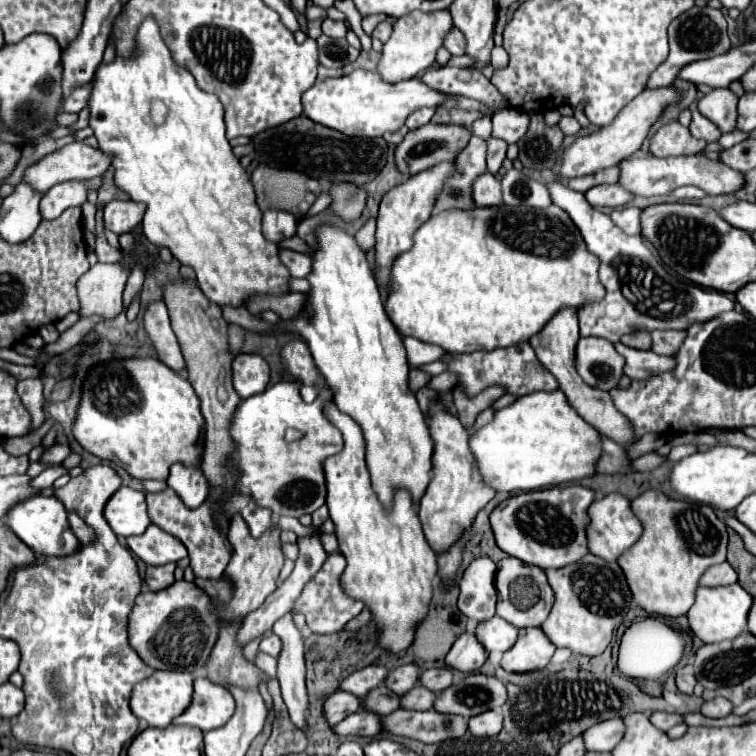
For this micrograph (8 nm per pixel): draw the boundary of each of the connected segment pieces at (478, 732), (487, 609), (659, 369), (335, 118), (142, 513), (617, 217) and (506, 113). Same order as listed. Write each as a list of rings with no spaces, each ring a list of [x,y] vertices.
[[[484,711],[468,719],[468,727],[470,727],[470,733],[476,737],[498,735],[502,729],[502,715],[496,711]]]
[[[488,557],[474,559],[468,565],[462,579],[458,581],[460,587],[458,609],[466,617],[480,623],[496,615],[494,577],[496,577],[496,563]]]
[[[616,343],[616,349],[618,349],[618,353],[622,353],[626,357],[624,373],[634,381],[644,381],[644,379],[648,379],[648,375],[664,373],[664,371],[670,371],[672,367],[676,367],[674,357],[660,357],[654,351],[638,351],[638,349],[626,347],[622,343]]]
[[[356,69],[344,77],[316,83],[302,95],[304,113],[326,127],[332,127],[348,137],[382,137],[386,131],[400,129],[412,111],[422,107],[440,107],[448,95],[432,91],[420,79],[406,79],[400,83],[384,83],[378,73]]]
[[[120,487],[116,495],[108,499],[108,503],[104,505],[104,517],[112,531],[122,539],[140,535],[150,525],[144,493],[130,487]]]
[[[620,207],[610,213],[610,219],[626,233],[638,235],[640,233],[640,209],[638,207]]]
[[[504,109],[504,111],[494,113],[491,120],[491,136],[514,143],[518,137],[522,137],[528,131],[530,115],[524,111],[520,113],[516,109]]]

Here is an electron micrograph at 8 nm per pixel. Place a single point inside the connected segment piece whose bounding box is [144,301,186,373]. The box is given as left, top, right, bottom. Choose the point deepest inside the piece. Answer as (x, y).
(156, 321)

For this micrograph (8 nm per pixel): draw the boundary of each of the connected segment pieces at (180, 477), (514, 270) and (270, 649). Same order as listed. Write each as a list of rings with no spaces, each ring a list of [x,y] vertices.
[[[180,463],[172,465],[168,487],[176,491],[188,509],[200,507],[208,497],[208,481],[200,467],[184,467]]]
[[[500,205],[500,207],[476,207],[474,211],[444,211],[436,217],[430,217],[414,235],[414,247],[406,253],[402,253],[394,265],[392,265],[392,285],[390,285],[390,295],[386,301],[386,313],[390,321],[396,325],[396,329],[402,335],[416,337],[424,343],[434,343],[446,349],[448,353],[472,353],[472,351],[494,351],[498,347],[512,347],[522,341],[530,341],[532,335],[540,333],[542,327],[556,315],[560,309],[570,307],[578,311],[584,307],[584,303],[596,303],[604,299],[604,287],[598,279],[598,269],[600,269],[600,259],[592,255],[578,231],[578,227],[572,223],[566,211],[562,211],[556,205],[550,205],[548,209],[534,209],[528,205]]]
[[[270,635],[270,637],[266,637],[266,639],[260,643],[260,649],[262,649],[264,653],[272,655],[272,657],[278,657],[280,651],[282,651],[282,641],[280,641],[278,635]]]

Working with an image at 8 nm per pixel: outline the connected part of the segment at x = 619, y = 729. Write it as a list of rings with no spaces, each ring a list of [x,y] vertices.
[[[620,717],[596,723],[588,731],[584,731],[584,743],[588,751],[612,751],[622,737],[624,737],[624,719]]]

